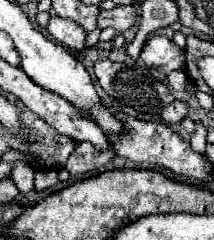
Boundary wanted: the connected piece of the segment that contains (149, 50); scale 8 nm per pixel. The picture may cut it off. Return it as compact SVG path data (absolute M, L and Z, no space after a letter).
M153 36L141 50L141 60L163 74L171 70L185 70L185 50L167 36Z

